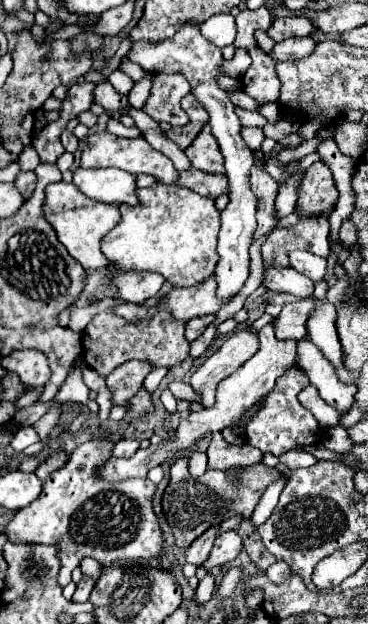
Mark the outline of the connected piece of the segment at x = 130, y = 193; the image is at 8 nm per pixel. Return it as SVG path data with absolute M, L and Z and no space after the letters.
M76 169L72 183L86 197L100 203L136 203L136 179L120 169Z

